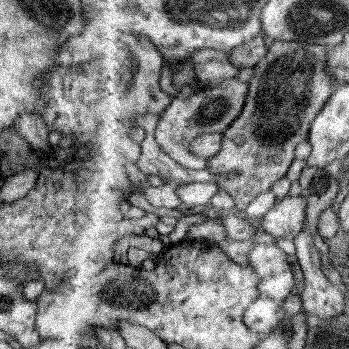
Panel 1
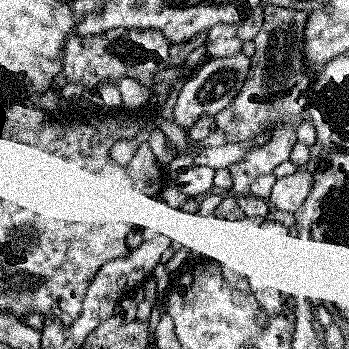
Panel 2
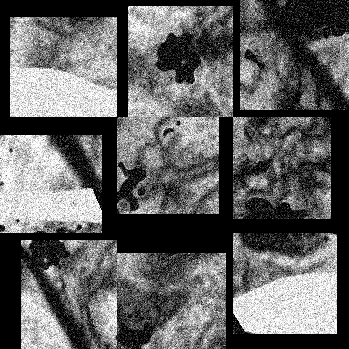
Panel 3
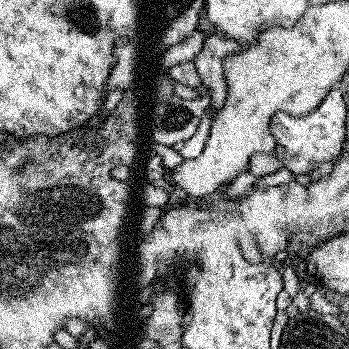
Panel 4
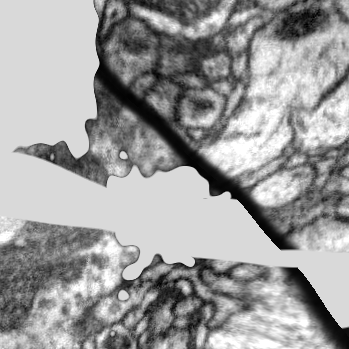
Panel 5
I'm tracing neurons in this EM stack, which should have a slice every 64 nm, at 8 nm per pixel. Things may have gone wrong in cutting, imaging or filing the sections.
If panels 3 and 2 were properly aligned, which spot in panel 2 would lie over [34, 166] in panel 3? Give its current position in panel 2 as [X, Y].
[36, 41]

